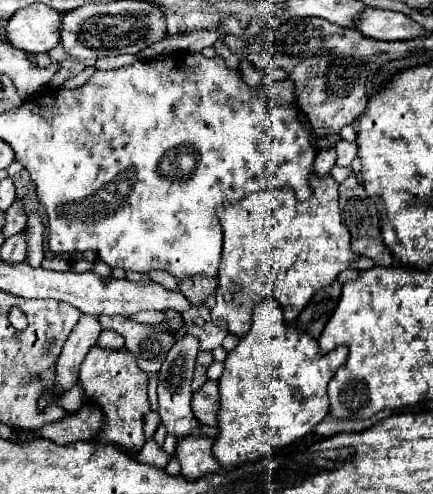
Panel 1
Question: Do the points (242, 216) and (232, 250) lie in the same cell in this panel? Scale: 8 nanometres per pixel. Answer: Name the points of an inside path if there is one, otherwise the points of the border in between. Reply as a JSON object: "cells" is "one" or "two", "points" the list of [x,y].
{"cells":"one","points":[[233,233]]}

